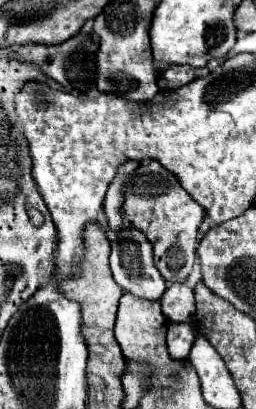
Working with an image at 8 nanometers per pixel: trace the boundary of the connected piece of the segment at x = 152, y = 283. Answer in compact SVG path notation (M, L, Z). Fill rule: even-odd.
M124 224L124 228L118 232L118 238L112 242L110 268L112 268L112 276L114 276L116 284L124 292L130 292L138 298L154 302L154 300L160 300L166 290L166 280L160 276L160 272L152 260L152 244L148 242L148 238L144 238L140 234L140 230L132 228L130 224Z

